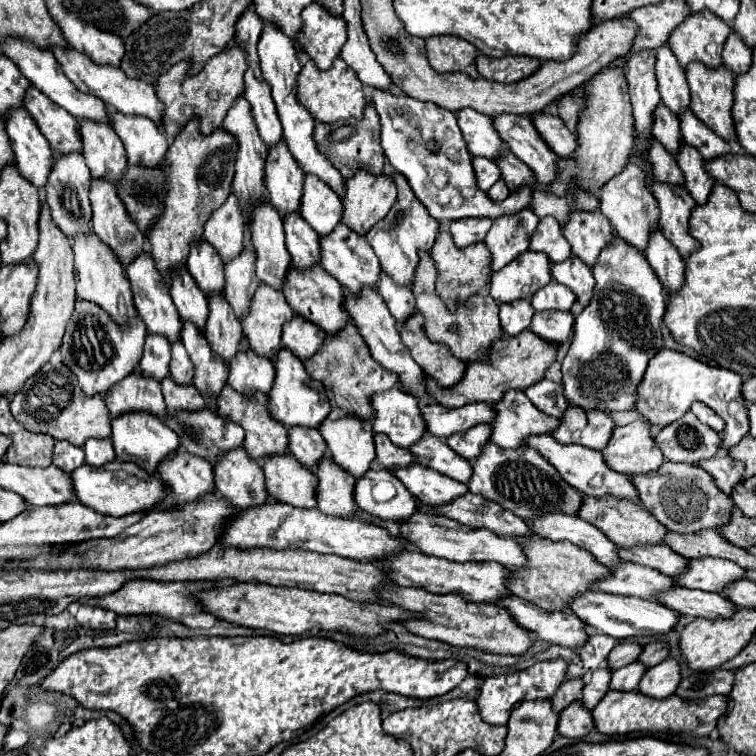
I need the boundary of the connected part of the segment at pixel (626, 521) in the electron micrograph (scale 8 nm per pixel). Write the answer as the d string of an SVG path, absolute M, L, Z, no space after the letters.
M604 495L600 499L596 497L584 497L582 505L578 509L578 517L592 523L594 527L600 527L600 531L618 547L632 547L632 545L644 545L644 543L662 543L666 535L666 527L656 523L652 513L648 513L642 503L630 501L630 499L614 499L612 495Z

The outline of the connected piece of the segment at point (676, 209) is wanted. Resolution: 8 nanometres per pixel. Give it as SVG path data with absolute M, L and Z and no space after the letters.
M654 181L650 185L650 191L660 209L658 223L664 231L664 237L678 247L682 257L696 251L698 243L694 243L694 239L688 235L688 219L696 201L688 195L686 187Z

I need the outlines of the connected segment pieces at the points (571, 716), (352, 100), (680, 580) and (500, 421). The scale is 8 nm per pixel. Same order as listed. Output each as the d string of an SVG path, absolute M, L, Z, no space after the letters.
M576 699L572 705L568 705L568 707L560 713L558 733L564 735L564 737L582 739L582 737L588 735L594 727L596 727L596 725L594 725L594 721L592 721L592 711L586 709L580 699Z
M338 57L334 59L332 67L328 71L316 71L316 65L308 61L300 75L298 75L298 91L296 99L310 111L310 115L320 121L320 123L334 123L338 119L360 119L364 115L364 93L362 93L362 83L356 79L356 73Z
M702 557L702 559L688 559L686 571L674 577L674 583L688 589L700 591L722 591L728 583L740 579L744 575L742 567L736 563L718 559L718 557Z
M512 389L506 391L498 403L494 403L490 441L502 449L522 447L526 437L552 433L556 423L560 421L538 411L524 395L524 391Z

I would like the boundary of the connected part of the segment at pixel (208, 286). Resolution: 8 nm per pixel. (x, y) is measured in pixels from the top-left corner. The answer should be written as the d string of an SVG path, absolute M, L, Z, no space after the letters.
M206 239L192 243L192 251L190 251L190 257L186 261L186 267L204 293L224 291L222 257L216 255L216 249L210 243L206 243Z

